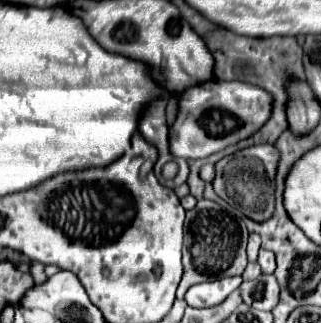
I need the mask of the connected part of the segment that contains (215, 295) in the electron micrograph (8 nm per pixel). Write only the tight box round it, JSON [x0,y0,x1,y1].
[185,277,243,307]

